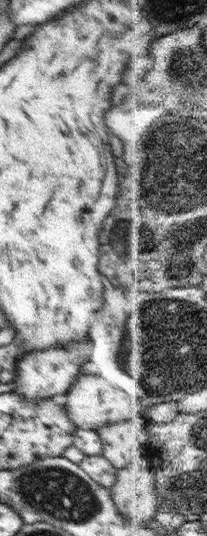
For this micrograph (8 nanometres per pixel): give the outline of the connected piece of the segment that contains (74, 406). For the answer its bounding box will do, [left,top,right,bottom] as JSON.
[66,374,145,430]

